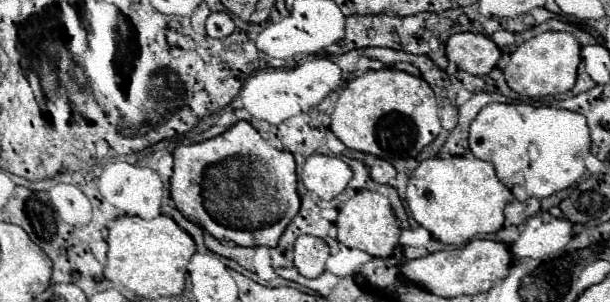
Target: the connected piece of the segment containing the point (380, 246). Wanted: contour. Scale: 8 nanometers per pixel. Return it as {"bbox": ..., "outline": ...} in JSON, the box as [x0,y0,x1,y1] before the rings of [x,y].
{"bbox":[335,189,401,257],"outline":[[[367,189],[355,191],[355,195],[343,203],[335,225],[337,225],[337,239],[343,245],[361,249],[361,251],[375,255],[375,257],[389,257],[393,253],[393,249],[399,241],[399,233],[401,233],[389,199],[381,193],[367,191]]]}

